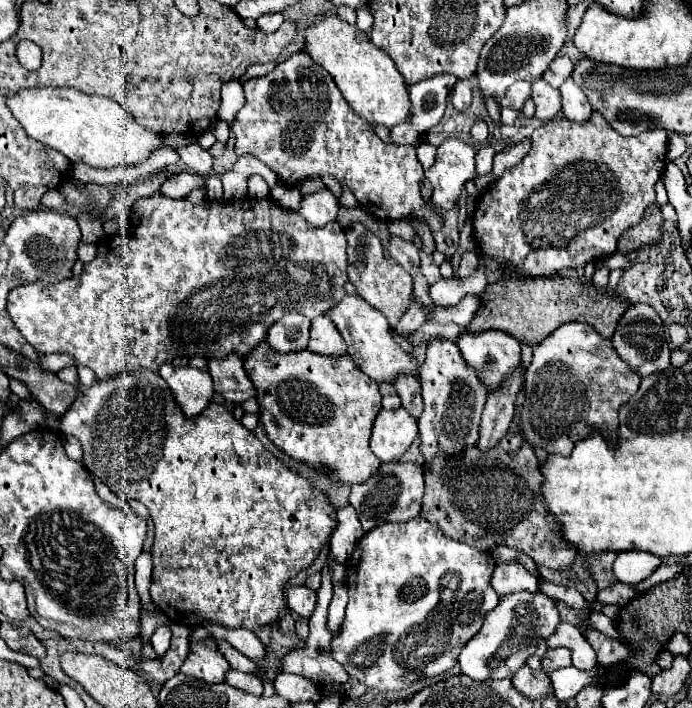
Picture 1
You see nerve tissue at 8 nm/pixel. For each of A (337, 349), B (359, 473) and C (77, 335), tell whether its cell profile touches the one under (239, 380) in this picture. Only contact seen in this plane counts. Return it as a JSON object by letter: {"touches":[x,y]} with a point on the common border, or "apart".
{"A":"apart","B":{"touches":[249,377]},"C":{"touches":[227,354]}}

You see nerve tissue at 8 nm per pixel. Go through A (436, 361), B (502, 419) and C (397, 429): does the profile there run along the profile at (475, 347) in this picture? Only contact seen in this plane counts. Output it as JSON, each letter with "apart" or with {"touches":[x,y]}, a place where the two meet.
{"A":{"touches":[471,368]},"B":{"touches":[507,380]},"C":"apart"}

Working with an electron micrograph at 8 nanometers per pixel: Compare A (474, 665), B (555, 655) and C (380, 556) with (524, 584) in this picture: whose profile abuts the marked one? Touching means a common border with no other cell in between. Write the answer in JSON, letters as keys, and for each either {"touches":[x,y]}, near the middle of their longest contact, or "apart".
{"A":{"touches":[519,591]},"B":"apart","C":{"touches":[492,585]}}

